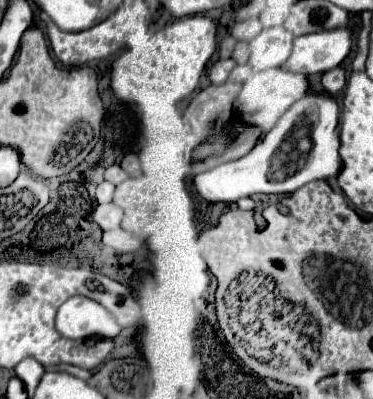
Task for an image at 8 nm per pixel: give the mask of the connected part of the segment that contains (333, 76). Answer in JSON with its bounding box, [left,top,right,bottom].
[321,67,347,95]

